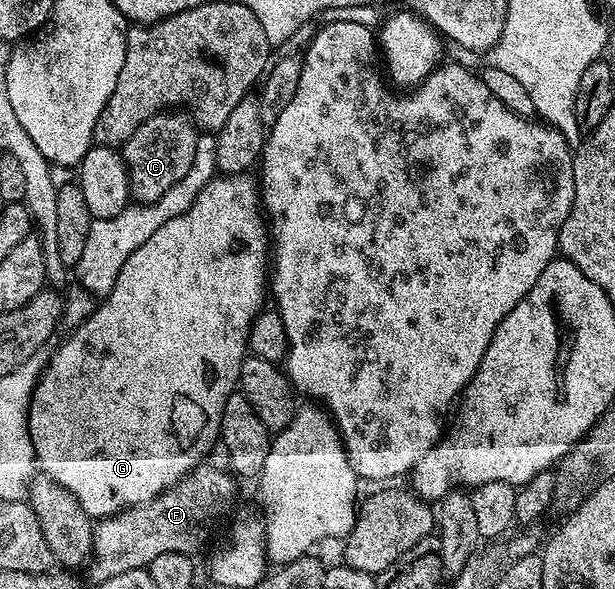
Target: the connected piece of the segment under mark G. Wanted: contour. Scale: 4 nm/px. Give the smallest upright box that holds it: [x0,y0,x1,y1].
[28,173,270,520]

